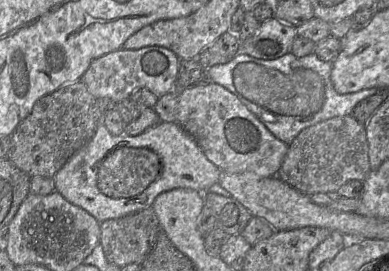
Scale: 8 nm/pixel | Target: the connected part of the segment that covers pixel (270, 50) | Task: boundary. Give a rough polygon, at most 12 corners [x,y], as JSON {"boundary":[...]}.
{"boundary":[[273,16],[253,36],[240,53],[277,59],[291,53],[296,26]]}

